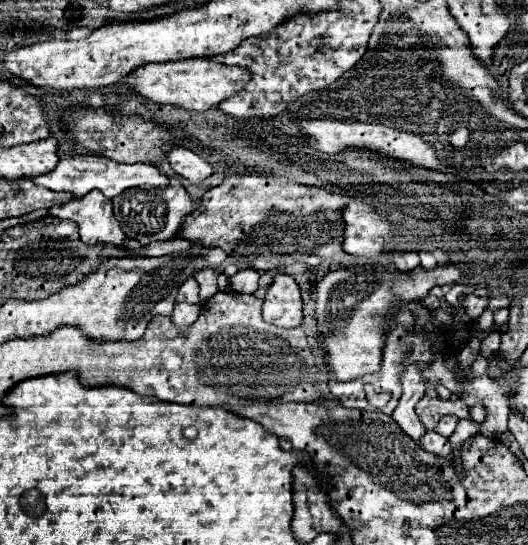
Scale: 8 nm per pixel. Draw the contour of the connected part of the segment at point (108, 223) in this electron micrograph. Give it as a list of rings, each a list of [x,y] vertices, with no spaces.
[[[94,190],[82,196],[82,200],[72,200],[50,210],[52,216],[74,220],[80,228],[80,240],[86,244],[116,244],[120,246],[126,234],[122,232],[118,220],[112,214],[112,200]]]

